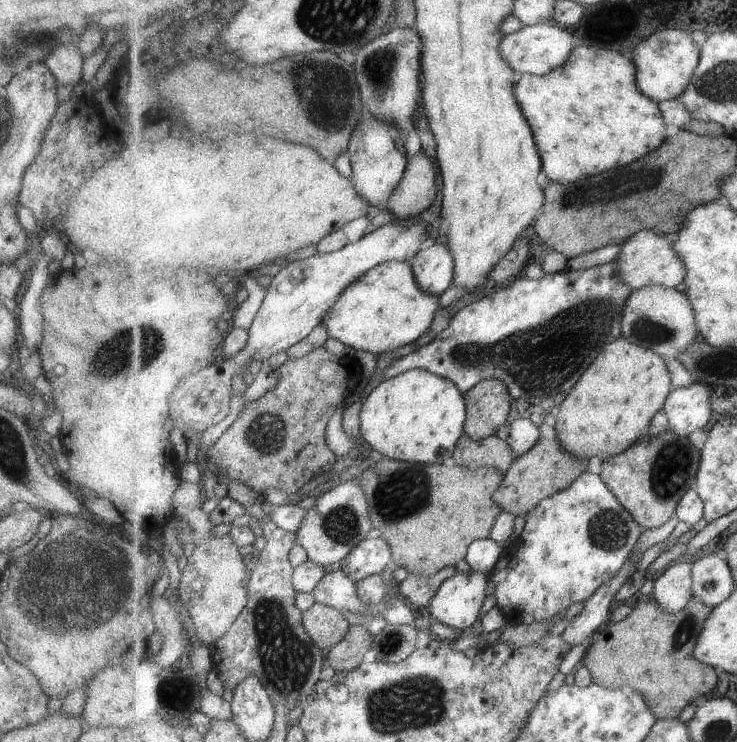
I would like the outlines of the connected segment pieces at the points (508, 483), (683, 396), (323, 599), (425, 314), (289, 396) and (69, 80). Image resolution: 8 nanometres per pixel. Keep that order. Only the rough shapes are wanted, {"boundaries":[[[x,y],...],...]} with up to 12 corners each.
{"boundaries":[[[542,437],[513,461],[493,498],[526,516],[572,486],[589,458]],[[713,388],[672,390],[664,412],[679,436],[711,422]],[[341,569],[327,572],[312,594],[341,612],[373,610]],[[383,262],[322,324],[379,355],[429,332],[439,294],[407,262]],[[287,359],[207,450],[229,480],[288,496],[333,471],[349,370]],[[75,42],[53,46],[42,62],[57,86],[75,86],[83,60]]]}

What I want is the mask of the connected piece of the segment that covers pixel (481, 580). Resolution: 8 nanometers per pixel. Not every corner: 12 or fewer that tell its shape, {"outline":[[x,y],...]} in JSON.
{"outline":[[490,577],[443,582],[429,607],[440,630],[478,622]]}

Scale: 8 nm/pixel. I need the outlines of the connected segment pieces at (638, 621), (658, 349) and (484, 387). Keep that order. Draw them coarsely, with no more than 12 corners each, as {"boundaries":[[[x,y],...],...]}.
{"boundaries":[[[651,597],[583,657],[594,682],[641,692],[658,720],[711,692],[695,658],[715,607]],[[649,284],[623,312],[622,337],[677,360],[701,338],[689,296]],[[503,380],[466,393],[464,433],[474,440],[507,425],[513,401]]]}

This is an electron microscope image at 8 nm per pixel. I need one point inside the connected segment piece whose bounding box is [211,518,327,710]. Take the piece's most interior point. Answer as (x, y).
(269, 639)

